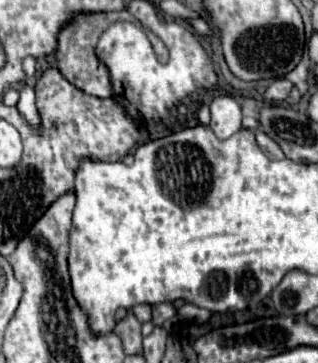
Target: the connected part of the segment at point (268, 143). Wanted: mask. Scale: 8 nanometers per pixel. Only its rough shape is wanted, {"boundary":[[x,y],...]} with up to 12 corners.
{"boundary":[[261,128],[255,130],[257,144],[267,156],[285,158],[273,138],[269,138]]}

